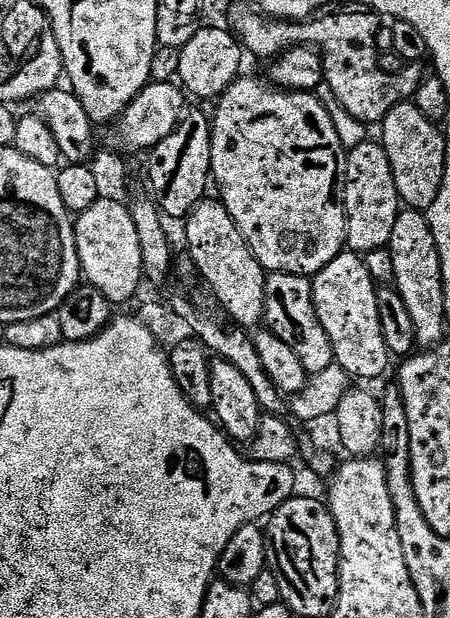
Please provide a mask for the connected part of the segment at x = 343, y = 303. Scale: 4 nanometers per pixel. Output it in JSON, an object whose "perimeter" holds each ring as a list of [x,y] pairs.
{"perimeter":[[[351,250],[339,252],[321,272],[311,277],[311,282],[314,310],[318,314],[318,322],[322,322],[322,330],[326,330],[326,338],[330,338],[330,346],[334,346],[335,363],[340,364],[357,381],[378,379],[388,368],[390,353],[383,341],[378,318],[378,284],[370,270],[366,270],[363,259]]]}

